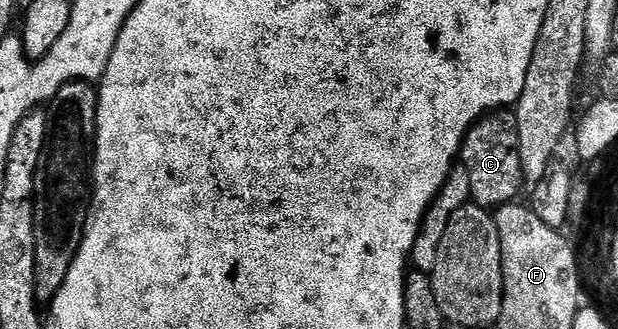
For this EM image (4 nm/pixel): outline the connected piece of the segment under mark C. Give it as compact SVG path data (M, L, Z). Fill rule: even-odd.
M490 111L470 127L461 145L460 164L471 179L471 201L481 209L497 210L500 205L516 202L524 183L519 161L518 124L513 111Z

